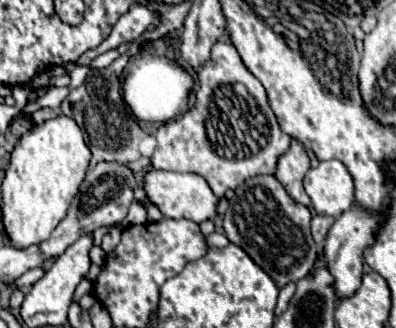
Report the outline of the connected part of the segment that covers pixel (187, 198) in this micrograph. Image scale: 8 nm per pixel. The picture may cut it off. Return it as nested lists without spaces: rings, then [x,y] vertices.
[[[146,171],[144,173],[144,191],[152,205],[160,209],[166,219],[190,219],[194,223],[202,223],[206,219],[214,219],[218,199],[212,195],[208,183],[192,173],[172,173],[172,171]]]

